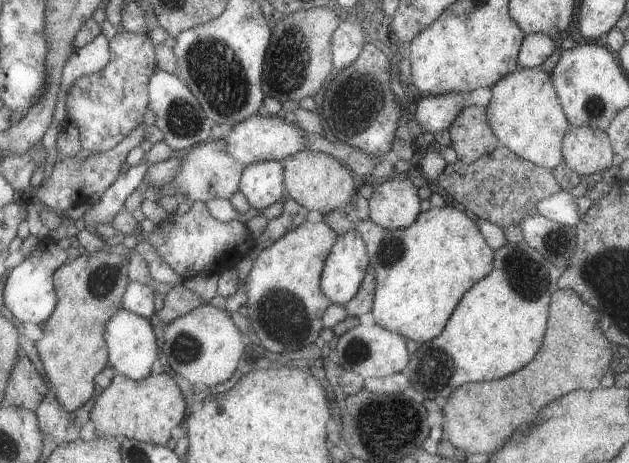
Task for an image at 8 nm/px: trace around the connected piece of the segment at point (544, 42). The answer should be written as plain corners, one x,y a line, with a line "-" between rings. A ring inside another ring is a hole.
543,33
523,35
516,58
517,64
520,68
538,67
556,47
554,40

